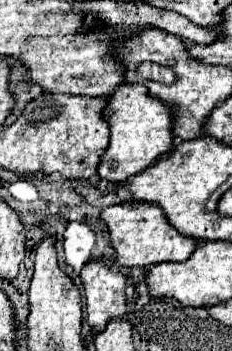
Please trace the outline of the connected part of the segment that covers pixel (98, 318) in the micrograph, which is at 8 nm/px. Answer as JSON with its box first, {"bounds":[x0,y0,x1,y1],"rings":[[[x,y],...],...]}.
{"bounds":[81,259,127,331],"rings":[[[91,259],[81,271],[87,299],[87,321],[97,331],[103,331],[111,317],[123,317],[127,311],[125,275],[103,263],[103,259]]]}

